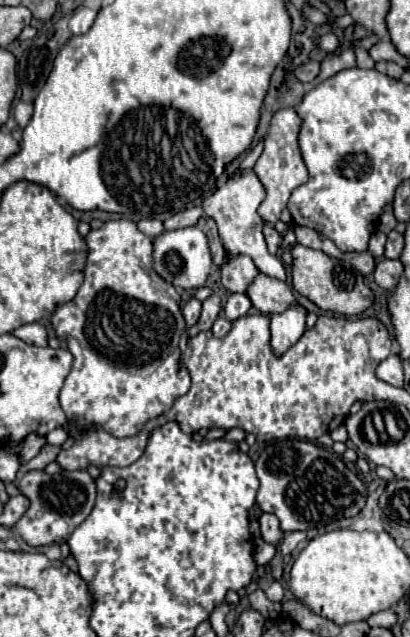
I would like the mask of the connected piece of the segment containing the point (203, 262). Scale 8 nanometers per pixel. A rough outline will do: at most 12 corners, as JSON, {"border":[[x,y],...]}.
{"border":[[190,226],[154,240],[154,268],[176,288],[204,286],[212,256]]}

